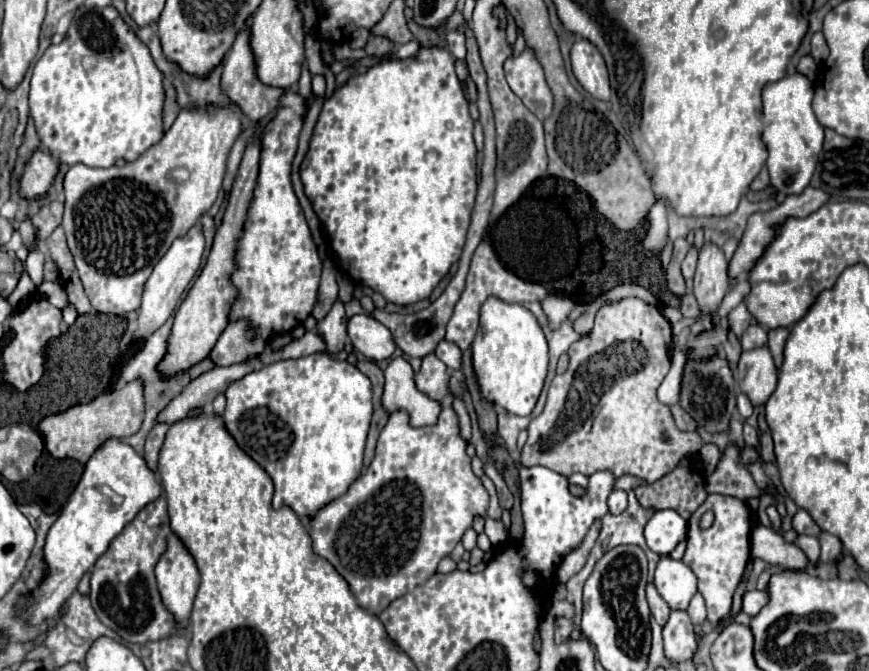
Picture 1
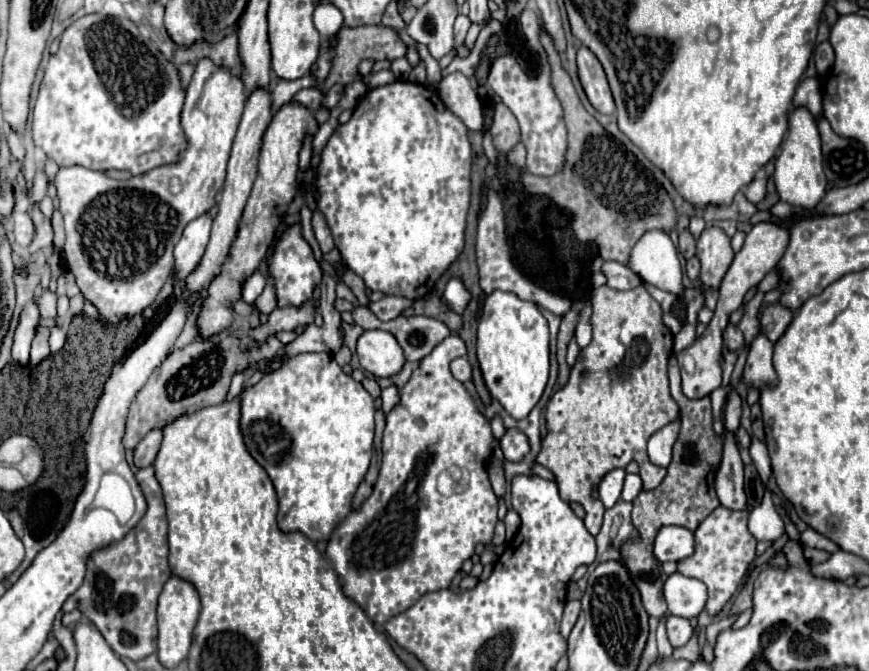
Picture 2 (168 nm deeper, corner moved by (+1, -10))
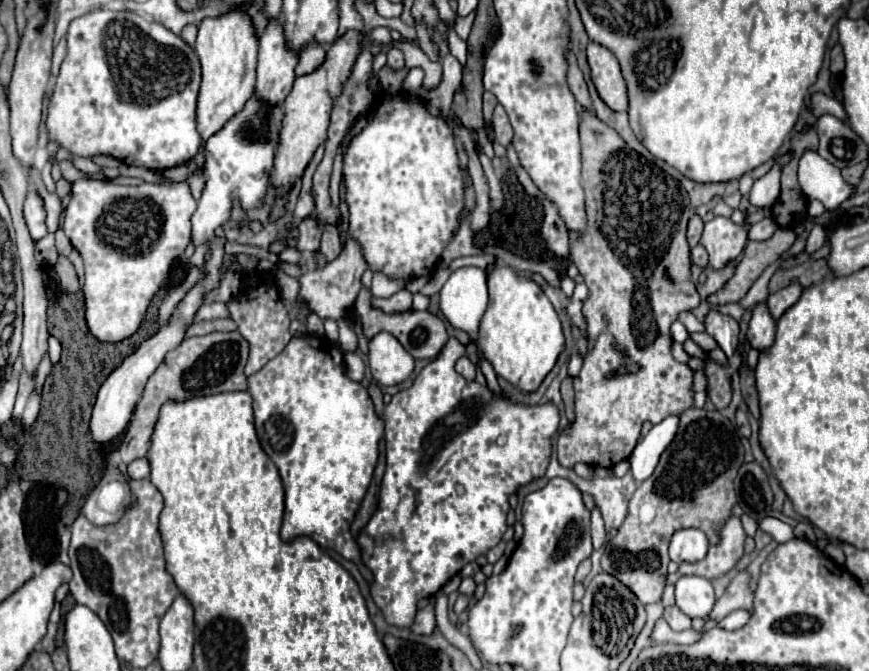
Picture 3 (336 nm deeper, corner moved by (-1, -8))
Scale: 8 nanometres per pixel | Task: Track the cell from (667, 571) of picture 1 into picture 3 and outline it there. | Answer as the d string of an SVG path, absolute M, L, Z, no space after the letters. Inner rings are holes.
M681 576L675 582L675 600L687 616L705 618L715 604L713 584L701 576Z

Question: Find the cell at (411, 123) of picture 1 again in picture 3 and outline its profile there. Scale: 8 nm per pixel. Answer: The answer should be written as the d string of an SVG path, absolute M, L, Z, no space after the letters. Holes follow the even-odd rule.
M381 94L381 96L383 98L377 98L373 102L373 114L369 116L367 126L357 136L353 136L353 140L349 142L349 148L343 156L345 202L349 208L349 230L347 232L349 232L349 238L353 238L361 244L361 254L363 254L363 260L369 266L369 270L381 272L391 280L395 280L395 278L413 280L413 278L421 278L421 276L431 276L437 260L441 258L441 252L455 238L455 234L459 230L459 214L463 212L463 174L459 168L455 136L443 118L439 118L439 116L435 118L433 114L429 114L429 110L425 108L423 102L409 102L409 98L401 98L401 94Z

